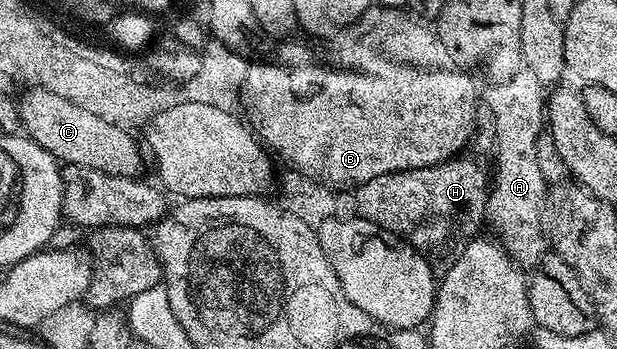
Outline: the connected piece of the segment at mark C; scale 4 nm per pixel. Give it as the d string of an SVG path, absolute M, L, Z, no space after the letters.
M30 86L30 89L28 89L27 92L23 94L22 100L20 96L20 99L17 101L17 106L18 113L22 119L21 131L25 133L29 139L35 140L35 142L39 144L42 149L44 149L48 154L52 154L54 159L61 162L63 165L75 164L75 169L78 170L89 170L91 172L102 172L104 174L112 174L113 176L128 176L131 178L137 177L139 173L141 173L138 171L140 171L142 168L142 156L144 160L143 149L140 147L139 141L137 144L137 142L134 141L128 133L126 133L129 131L127 131L123 125L113 124L112 122L104 122L104 118L96 118L96 114L91 114L89 110L84 110L80 106L76 106L72 102L68 102L68 98L60 98L60 94L52 94L47 88L40 88L37 86Z

